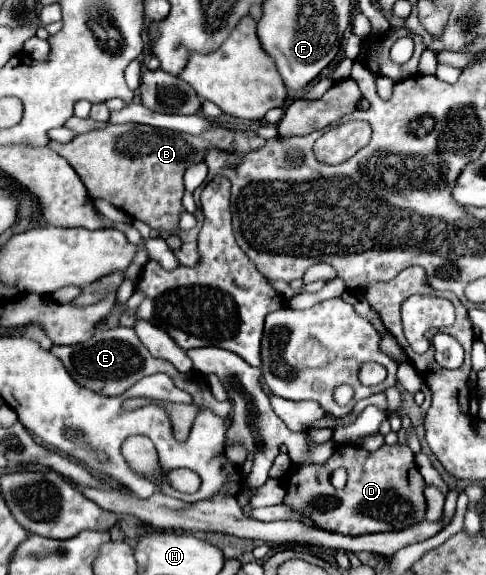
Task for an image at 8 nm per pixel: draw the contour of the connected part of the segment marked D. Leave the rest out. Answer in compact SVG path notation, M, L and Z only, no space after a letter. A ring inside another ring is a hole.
M337 444L337 452L325 462L325 464L311 464L311 466L293 466L287 472L285 484L287 484L287 494L283 498L285 506L291 506L293 510L305 514L311 518L311 522L317 528L331 530L331 532L341 532L349 536L361 536L369 532L387 532L387 530L401 530L407 528L419 520L425 518L425 498L423 498L423 476L417 470L417 482L413 482L411 490L411 464L415 466L415 458L411 460L411 448L409 446L381 446L375 452L363 450L353 444ZM335 468L347 468L347 486L343 490L335 490L329 482L329 476Z

